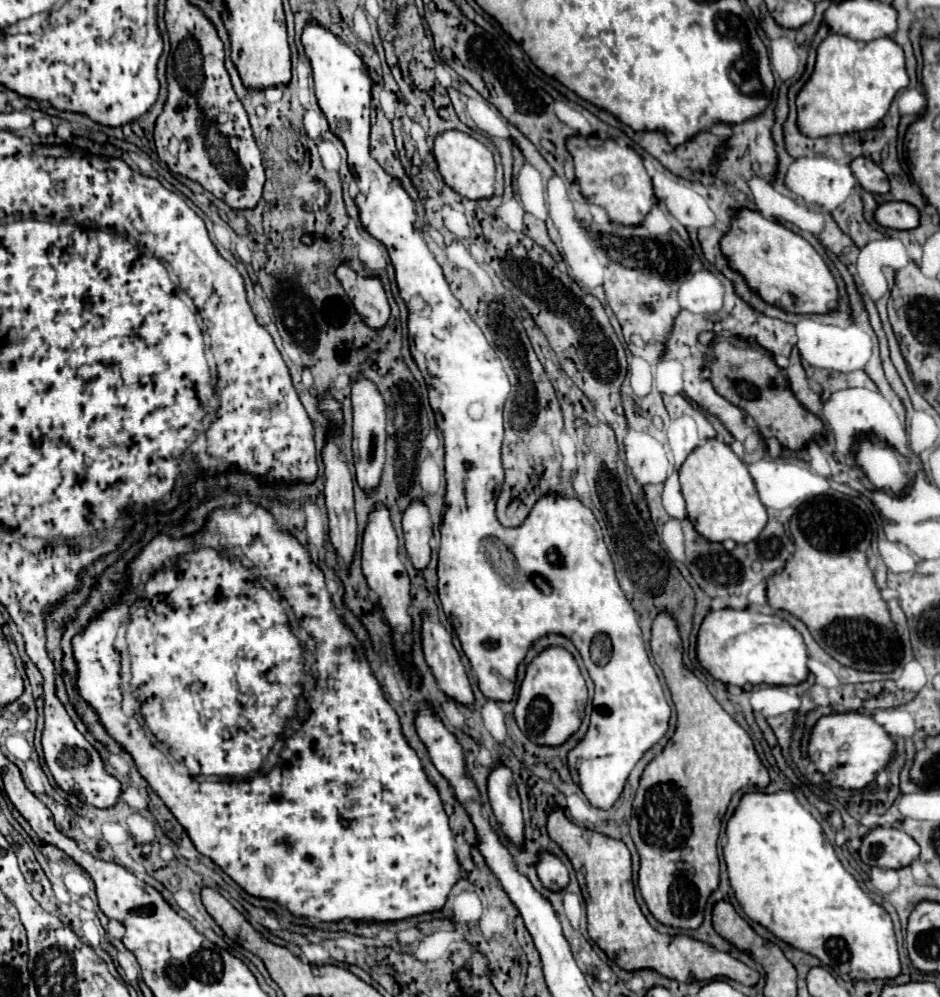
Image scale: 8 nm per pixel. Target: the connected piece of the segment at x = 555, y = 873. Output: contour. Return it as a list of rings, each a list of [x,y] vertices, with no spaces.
[[[540,851],[536,869],[538,869],[538,877],[544,883],[544,887],[552,891],[560,891],[568,885],[568,869],[554,853]]]

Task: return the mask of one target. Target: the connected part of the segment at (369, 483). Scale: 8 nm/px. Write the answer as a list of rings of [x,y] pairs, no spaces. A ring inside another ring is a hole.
[[[358,377],[352,385],[352,407],[354,407],[354,465],[356,465],[356,479],[360,487],[372,489],[380,483],[380,473],[384,465],[384,443],[386,443],[386,405],[382,399],[380,389],[374,381],[366,377]]]

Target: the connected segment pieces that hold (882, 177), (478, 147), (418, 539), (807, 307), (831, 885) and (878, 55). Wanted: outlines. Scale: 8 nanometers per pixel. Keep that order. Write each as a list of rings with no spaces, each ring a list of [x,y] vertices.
[[[858,157],[852,163],[852,171],[856,173],[856,179],[860,181],[860,185],[870,191],[870,193],[878,193],[884,195],[890,191],[890,183],[888,183],[888,175],[882,171],[882,167],[878,163],[874,163],[868,157]]]
[[[446,131],[434,141],[434,157],[448,187],[466,199],[490,199],[494,195],[496,165],[490,149],[474,137],[460,131]]]
[[[416,499],[408,505],[402,517],[406,551],[416,569],[424,569],[430,561],[430,537],[432,537],[432,519],[426,503]]]
[[[742,209],[732,225],[732,233],[724,237],[724,253],[732,261],[732,269],[744,273],[748,285],[758,295],[788,313],[830,313],[830,303],[838,301],[838,285],[824,259],[800,235],[780,223],[768,221],[756,211]]]
[[[792,791],[742,795],[734,815],[726,825],[723,856],[730,885],[744,913],[772,931],[784,943],[818,957],[844,981],[852,979],[894,979],[900,973],[900,957],[890,915],[864,893],[858,881],[842,867],[834,847],[826,839],[820,823],[806,811]]]
[[[830,33],[820,43],[814,73],[796,99],[800,131],[808,133],[808,137],[824,137],[870,129],[888,113],[892,99],[908,83],[904,51],[894,39],[856,41]]]

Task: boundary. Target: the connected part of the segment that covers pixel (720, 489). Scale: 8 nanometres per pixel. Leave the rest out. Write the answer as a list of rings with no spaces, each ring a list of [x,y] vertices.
[[[718,439],[704,441],[688,455],[678,473],[688,505],[688,517],[702,537],[720,543],[726,539],[736,543],[750,543],[758,539],[768,523],[768,513],[758,497],[752,475],[730,445]]]

